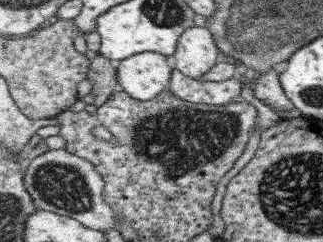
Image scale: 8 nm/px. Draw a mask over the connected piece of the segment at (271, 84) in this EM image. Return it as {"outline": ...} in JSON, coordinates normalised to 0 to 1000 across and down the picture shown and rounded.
{"outline":[[[842,281],[842,289],[805,302],[799,331],[789,339],[783,393],[799,413],[833,426],[854,459],[904,459],[913,434],[879,384],[867,298],[870,281]]]}

